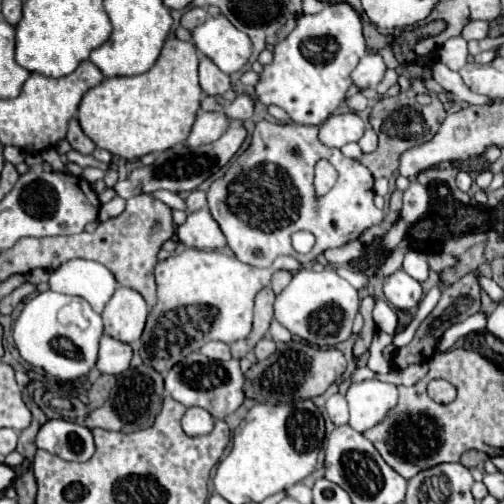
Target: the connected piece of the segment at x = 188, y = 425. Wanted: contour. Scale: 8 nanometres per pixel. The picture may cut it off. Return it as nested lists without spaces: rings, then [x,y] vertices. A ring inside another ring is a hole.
[[[188,408],[182,418],[182,430],[188,436],[202,436],[214,428],[214,418],[204,408]]]

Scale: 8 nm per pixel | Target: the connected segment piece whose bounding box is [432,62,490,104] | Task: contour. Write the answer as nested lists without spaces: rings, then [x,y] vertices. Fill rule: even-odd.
[[[440,62],[434,64],[434,66],[432,66],[432,78],[434,78],[444,90],[452,92],[460,102],[468,102],[468,104],[488,104],[488,102],[490,102],[490,98],[472,92],[472,90],[464,84],[462,76],[460,76],[458,72],[450,70],[446,64],[440,64]]]

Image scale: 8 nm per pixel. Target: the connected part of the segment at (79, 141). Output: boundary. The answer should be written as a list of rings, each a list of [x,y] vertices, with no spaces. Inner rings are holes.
[[[76,118],[70,120],[70,128],[68,128],[68,138],[66,140],[72,144],[74,150],[78,150],[82,154],[92,154],[94,148],[96,148],[96,144],[82,132],[82,128],[80,128]]]

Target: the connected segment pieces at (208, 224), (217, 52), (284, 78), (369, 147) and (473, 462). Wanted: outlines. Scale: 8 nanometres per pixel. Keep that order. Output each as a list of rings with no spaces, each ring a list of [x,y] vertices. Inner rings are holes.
[[[208,208],[188,214],[188,220],[182,226],[178,226],[176,236],[184,246],[190,248],[220,250],[226,246],[226,238]]]
[[[224,14],[208,18],[204,24],[194,28],[192,42],[226,74],[240,72],[252,54],[248,34],[238,30]]]
[[[328,4],[322,12],[300,16],[296,28],[276,44],[274,62],[264,66],[256,84],[256,98],[284,108],[296,124],[324,122],[344,100],[352,86],[352,70],[368,54],[360,16],[348,4]]]
[[[368,128],[366,130],[366,134],[360,138],[360,148],[364,150],[364,152],[374,152],[376,148],[378,148],[378,136],[376,136],[376,132],[372,130],[372,128]]]
[[[468,450],[468,452],[464,452],[464,454],[462,454],[462,458],[460,458],[460,462],[462,462],[466,468],[482,466],[486,460],[488,460],[488,454],[478,452],[478,450]]]

